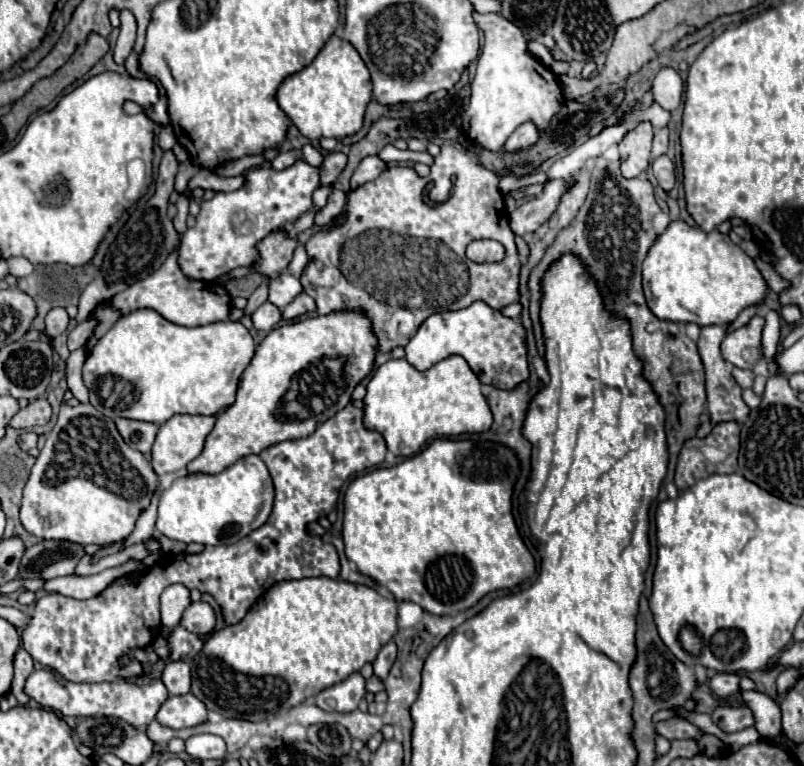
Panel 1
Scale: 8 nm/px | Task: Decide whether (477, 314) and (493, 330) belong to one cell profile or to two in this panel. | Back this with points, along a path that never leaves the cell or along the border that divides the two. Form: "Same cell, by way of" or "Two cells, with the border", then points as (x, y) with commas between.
Same cell, by way of (487, 320)

